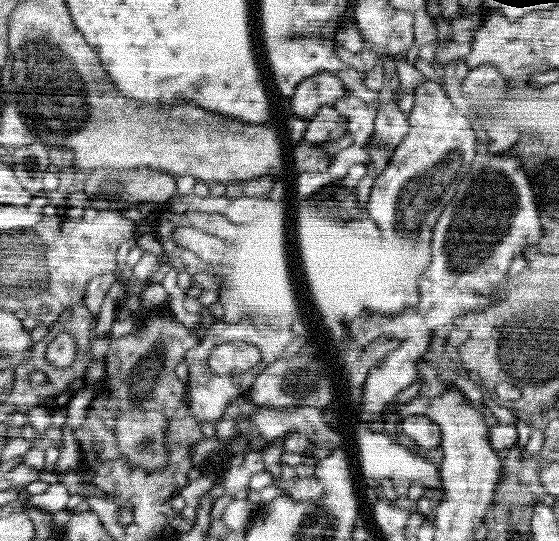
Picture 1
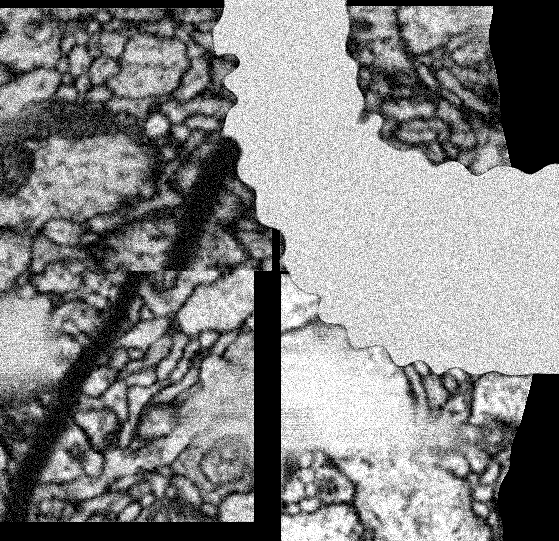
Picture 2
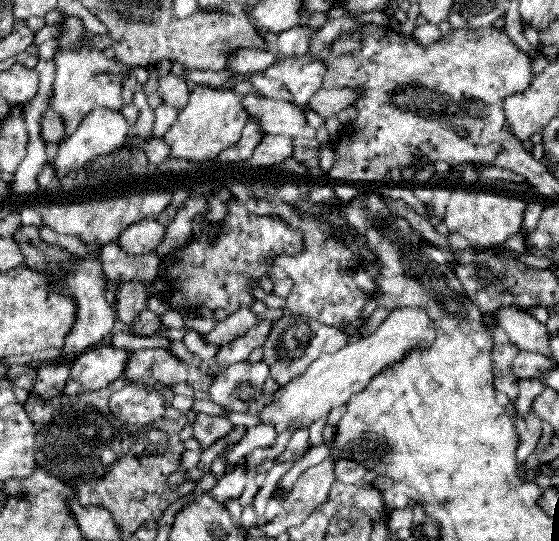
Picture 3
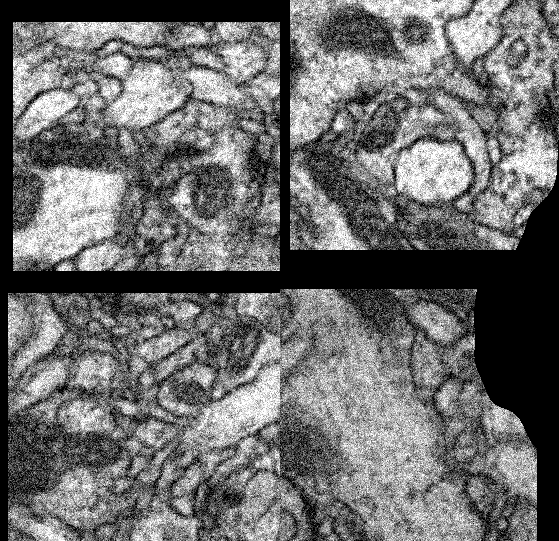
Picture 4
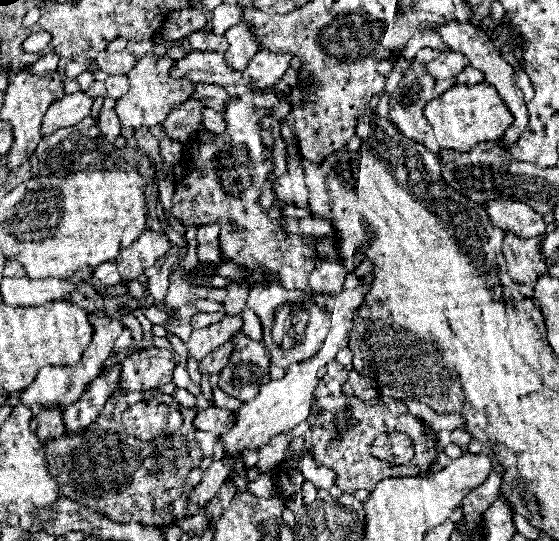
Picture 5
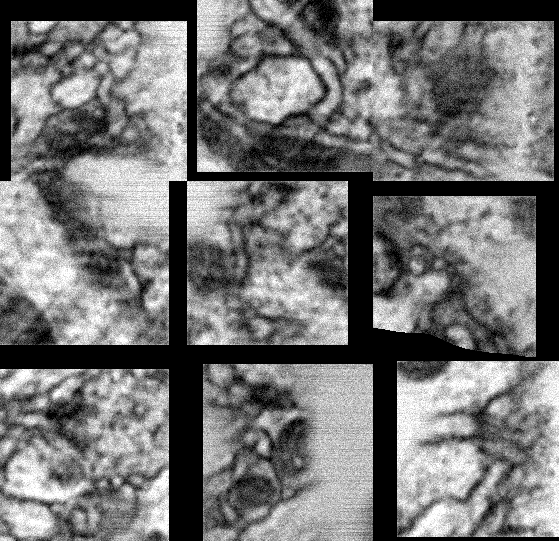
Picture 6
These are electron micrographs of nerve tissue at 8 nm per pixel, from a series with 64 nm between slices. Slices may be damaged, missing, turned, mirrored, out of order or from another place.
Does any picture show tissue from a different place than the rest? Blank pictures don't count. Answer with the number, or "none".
1

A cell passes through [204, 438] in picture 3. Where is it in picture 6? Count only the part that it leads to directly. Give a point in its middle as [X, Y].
[214, 540]

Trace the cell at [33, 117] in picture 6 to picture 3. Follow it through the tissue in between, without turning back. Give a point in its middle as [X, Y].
[83, 77]

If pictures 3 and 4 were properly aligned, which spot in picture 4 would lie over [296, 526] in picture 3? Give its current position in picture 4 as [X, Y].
[248, 528]

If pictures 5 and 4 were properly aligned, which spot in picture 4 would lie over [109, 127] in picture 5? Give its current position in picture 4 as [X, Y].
[93, 126]

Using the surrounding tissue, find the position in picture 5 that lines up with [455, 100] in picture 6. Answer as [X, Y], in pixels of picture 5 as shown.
[95, 479]

